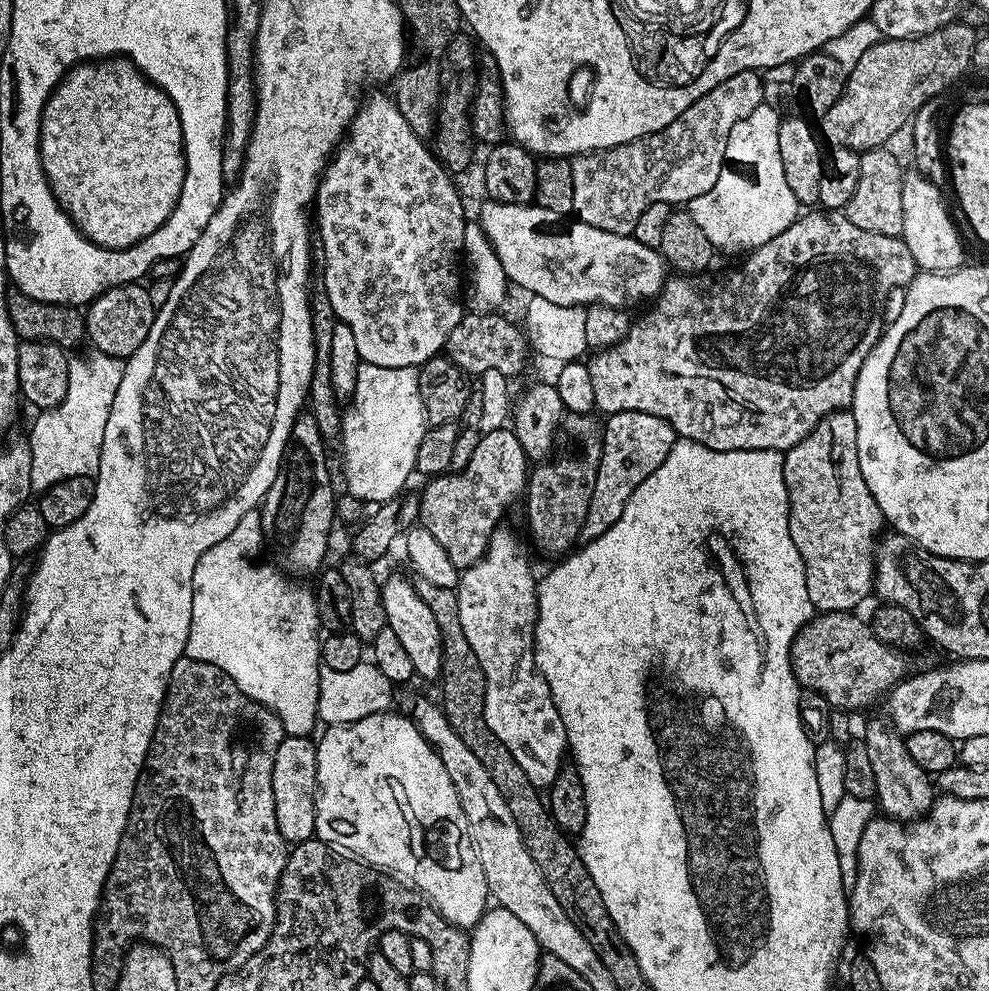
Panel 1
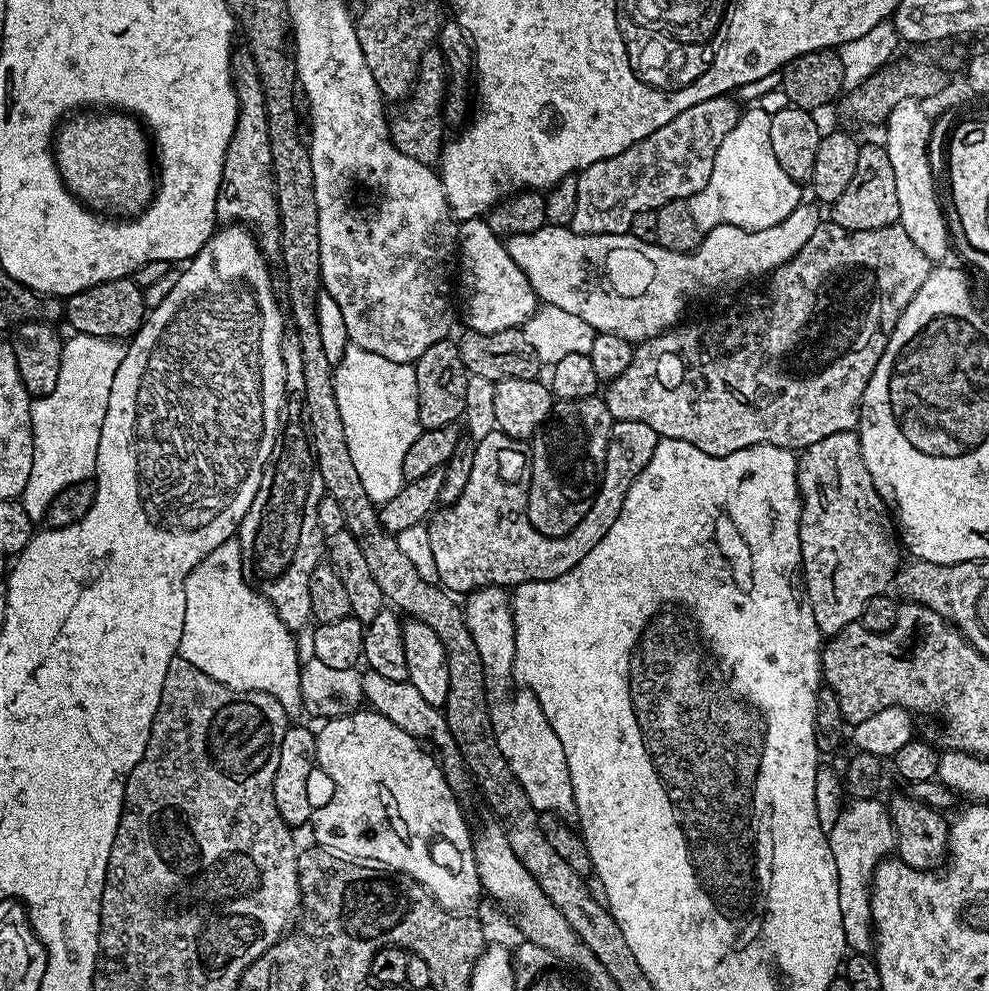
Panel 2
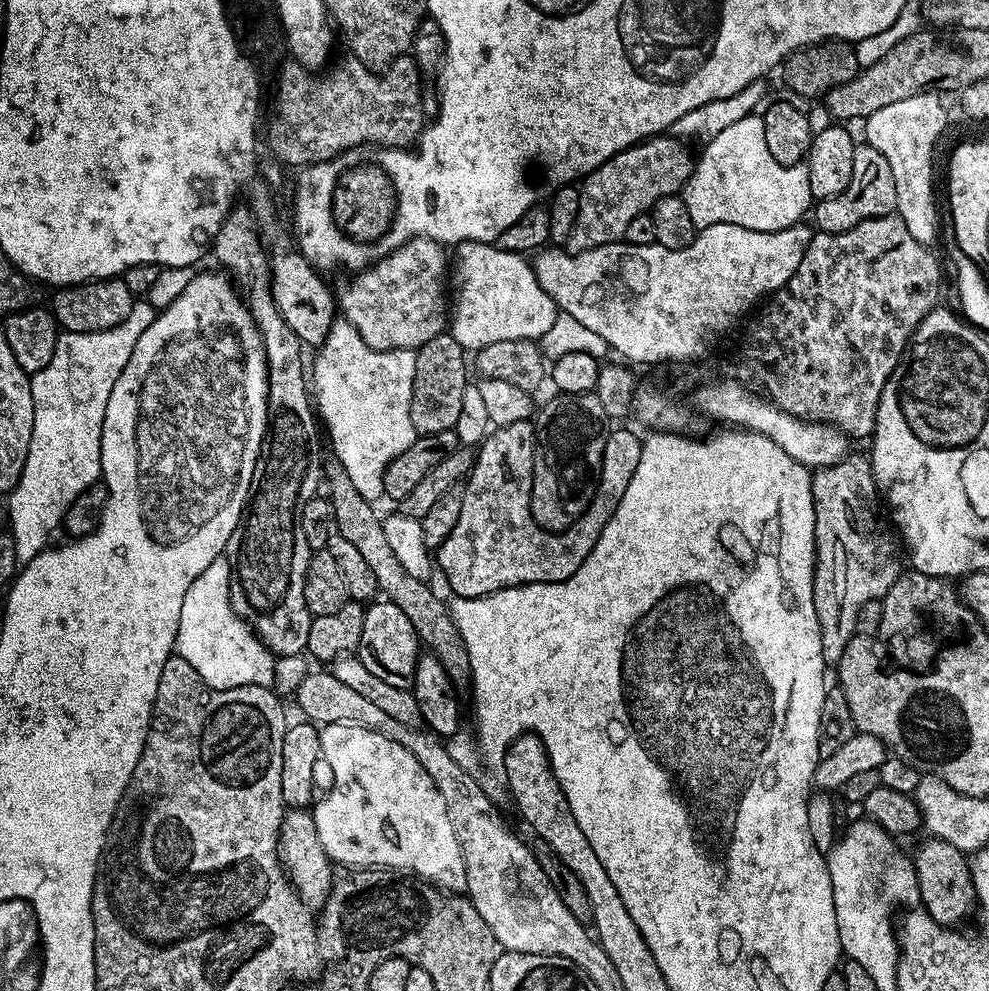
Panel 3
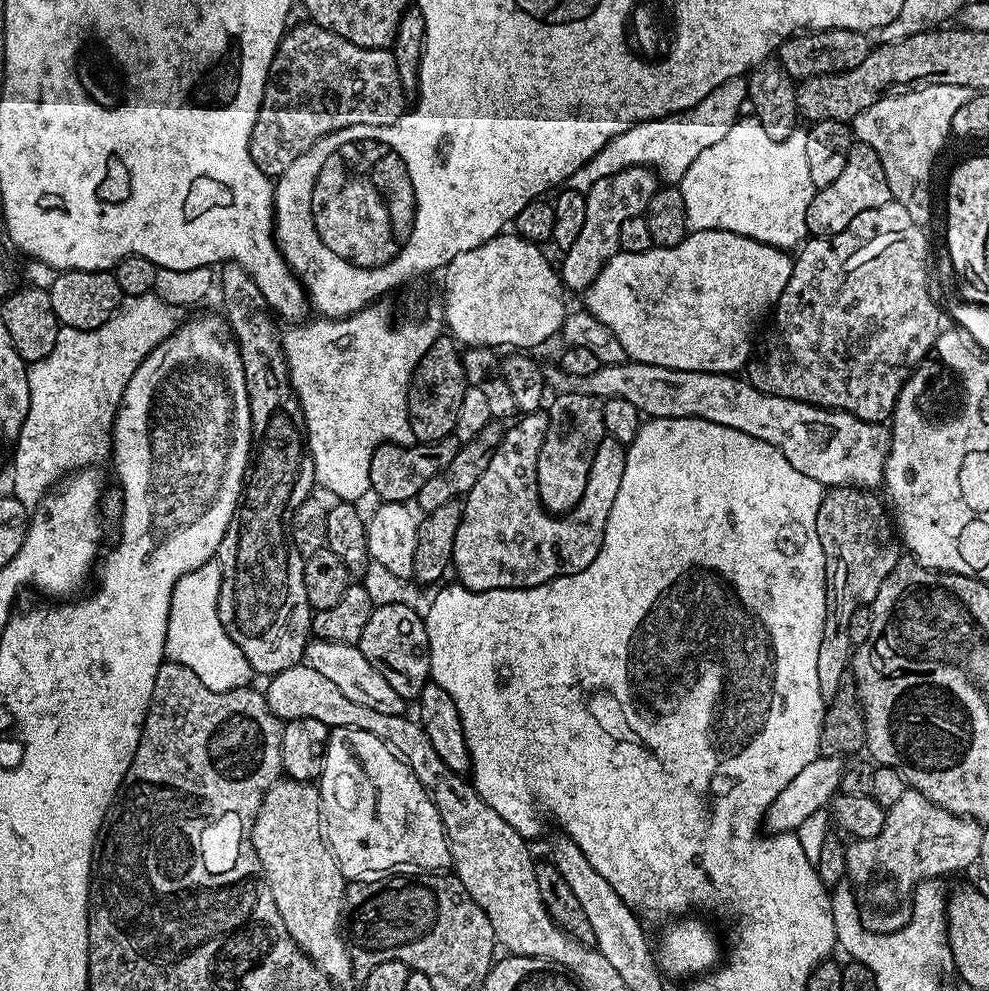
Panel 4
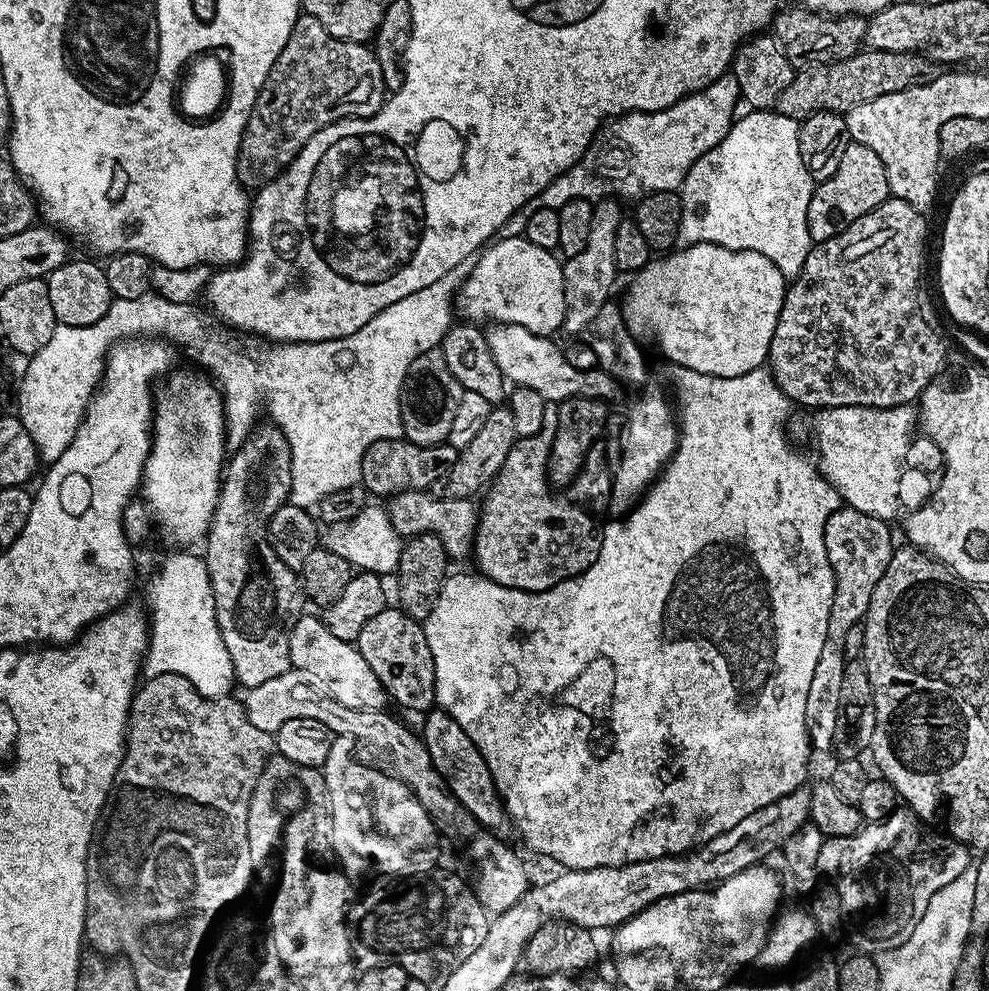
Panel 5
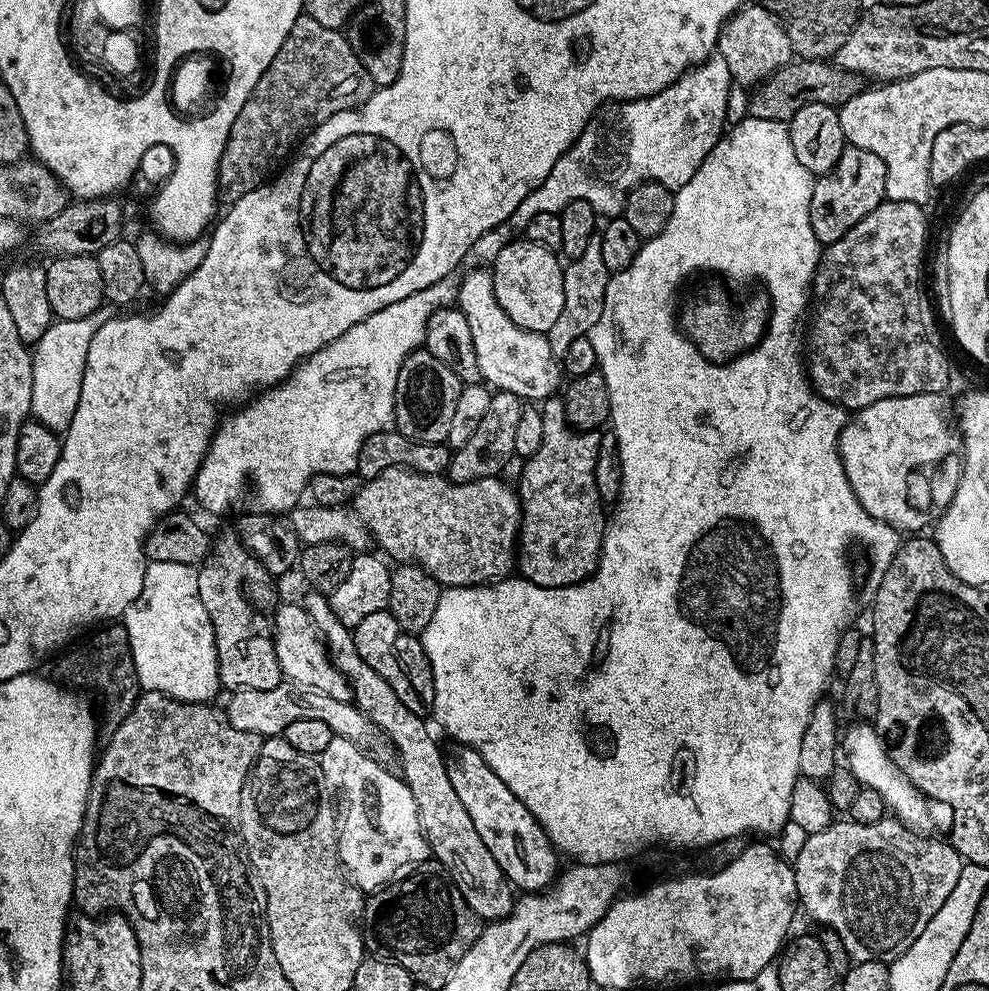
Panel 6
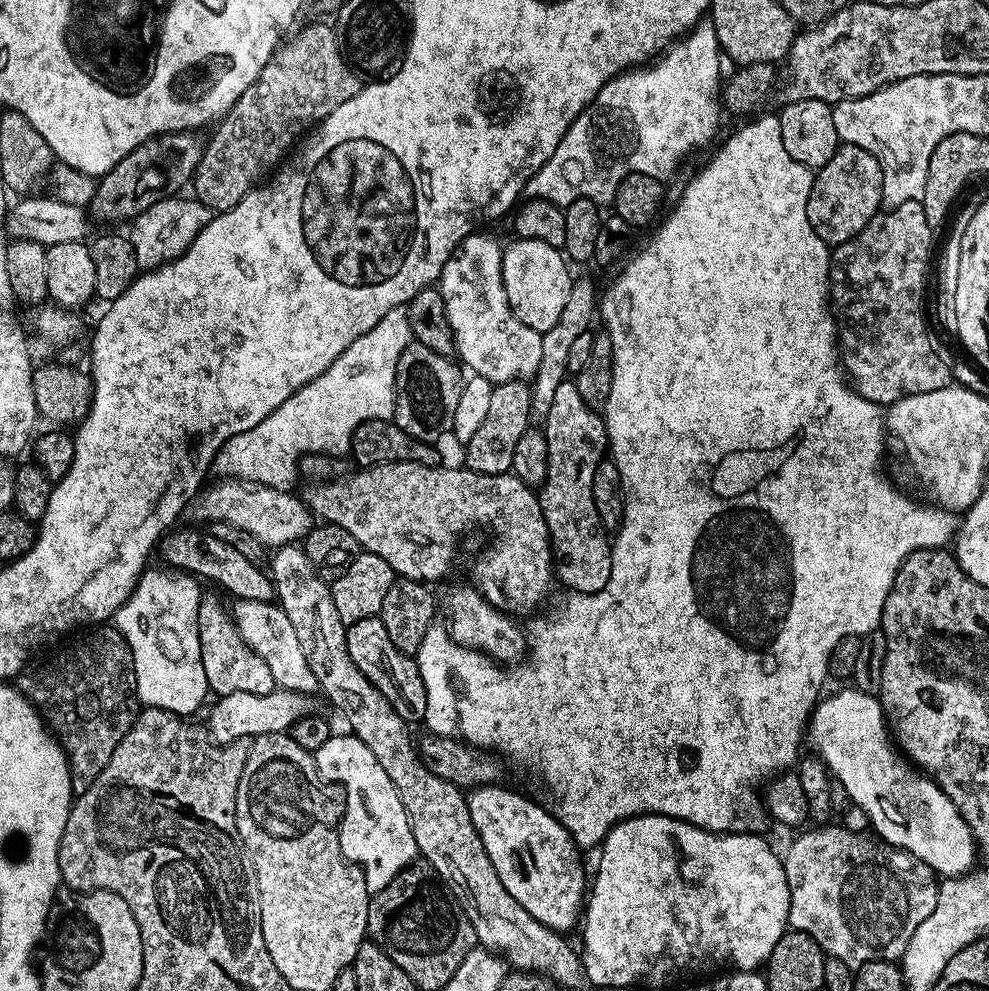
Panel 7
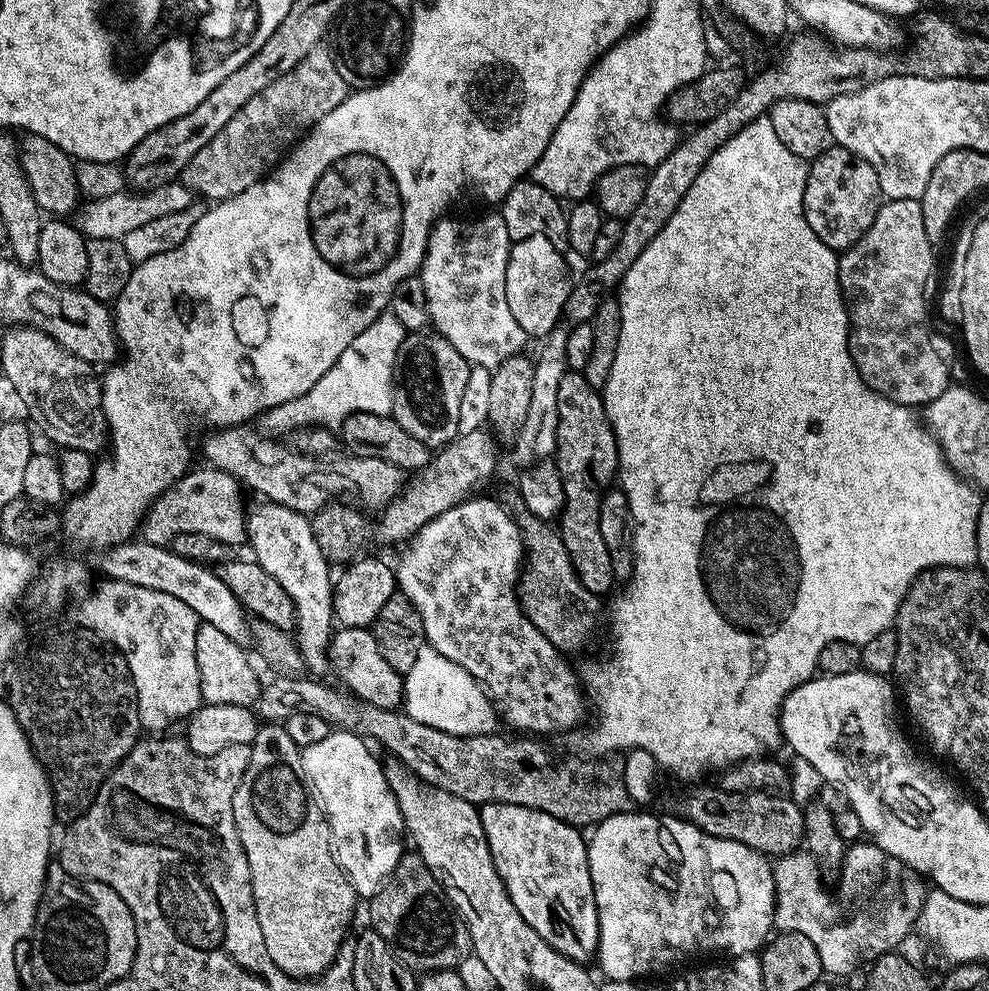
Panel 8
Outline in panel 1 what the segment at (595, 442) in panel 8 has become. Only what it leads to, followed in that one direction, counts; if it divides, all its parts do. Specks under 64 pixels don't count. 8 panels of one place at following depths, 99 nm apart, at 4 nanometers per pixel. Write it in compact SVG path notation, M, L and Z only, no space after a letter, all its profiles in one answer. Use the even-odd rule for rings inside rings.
M613 412L603 421L604 440L602 441L602 458L596 475L596 489L590 498L590 506L586 514L584 531L585 541L598 538L622 518L622 510L626 510L626 502L630 502L630 494L666 462L666 454L676 445L676 431L668 420L654 418L654 414L641 412ZM505 426L481 435L468 465L455 474L434 476L419 493L419 523L434 536L453 566L459 570L472 567L484 556L490 538L501 527L504 511L523 497L530 475L530 461L518 442L516 433Z

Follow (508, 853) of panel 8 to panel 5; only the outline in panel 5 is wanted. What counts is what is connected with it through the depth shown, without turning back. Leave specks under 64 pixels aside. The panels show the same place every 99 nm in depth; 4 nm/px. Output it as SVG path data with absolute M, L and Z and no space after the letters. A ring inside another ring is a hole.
M432 710L423 717L424 732L422 739L438 774L448 784L448 788L458 798L458 802L476 820L481 829L487 830L501 838L507 837L510 832L508 811L500 800L498 790L494 786L494 778L474 742L470 742L470 734L450 718L450 714L439 710Z

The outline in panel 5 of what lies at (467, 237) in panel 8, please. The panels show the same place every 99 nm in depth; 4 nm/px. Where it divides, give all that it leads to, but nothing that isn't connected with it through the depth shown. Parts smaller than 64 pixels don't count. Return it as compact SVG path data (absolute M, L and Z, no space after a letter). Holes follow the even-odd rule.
M493 323L491 327L486 332L488 349L509 385L538 390L538 394L542 394L542 398L549 402L569 400L575 396L612 402L622 389L621 381L599 366L590 370L574 370L574 366L566 362L564 348L556 345L555 339L539 336L513 324Z

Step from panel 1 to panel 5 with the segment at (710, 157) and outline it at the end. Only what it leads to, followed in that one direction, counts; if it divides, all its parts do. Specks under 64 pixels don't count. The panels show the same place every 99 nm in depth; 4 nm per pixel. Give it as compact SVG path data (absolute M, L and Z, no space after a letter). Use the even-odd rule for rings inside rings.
M605 198L595 201L590 218L590 235L586 237L586 250L574 254L563 261L564 265L564 323L563 331L583 333L589 324L598 318L598 310L609 303L612 287L618 273L614 262L614 233L622 219L622 213L615 199Z

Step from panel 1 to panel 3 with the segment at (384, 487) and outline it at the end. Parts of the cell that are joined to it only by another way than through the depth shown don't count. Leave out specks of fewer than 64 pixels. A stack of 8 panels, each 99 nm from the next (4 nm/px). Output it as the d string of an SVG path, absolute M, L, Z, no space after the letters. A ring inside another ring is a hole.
M343 318L332 325L326 342L319 345L316 361L310 364L310 388L314 393L314 408L319 419L328 427L328 436L332 439L332 452L335 459L346 470L354 490L362 498L373 502L384 496L384 471L406 446L417 438L414 422L410 418L410 402L414 390L414 366L416 354L411 348L402 350L376 350L368 345L362 334Z

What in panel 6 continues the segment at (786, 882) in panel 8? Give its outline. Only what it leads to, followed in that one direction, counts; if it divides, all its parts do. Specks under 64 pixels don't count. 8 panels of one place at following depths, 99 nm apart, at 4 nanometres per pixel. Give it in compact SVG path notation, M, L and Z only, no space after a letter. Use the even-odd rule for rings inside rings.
M850 818L843 819L837 819L830 826L826 826L826 830L818 830L806 836L802 852L794 861L794 878L796 879L799 907L801 904L820 923L820 926L833 928L842 938L842 946L846 946L848 955L852 957L853 961L883 960L891 962L897 960L903 952L910 950L914 938L918 938L918 934L922 934L922 930L926 930L926 922L930 922L930 918L934 918L934 914L938 914L938 910L942 910L942 902L946 902L946 898L950 898L950 890L954 890L954 886L958 886L958 878L962 874L965 861L947 839L931 840L931 835L914 832L895 818L885 818L878 821L877 824L859 824Z

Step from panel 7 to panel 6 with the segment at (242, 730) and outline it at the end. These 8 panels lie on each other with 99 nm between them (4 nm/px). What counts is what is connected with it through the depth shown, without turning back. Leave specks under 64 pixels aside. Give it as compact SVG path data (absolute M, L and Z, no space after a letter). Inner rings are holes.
M281 682L277 688L270 690L246 690L241 688L233 691L226 707L226 719L238 730L246 730L258 734L262 738L283 734L286 726L298 718L314 718L317 722L326 722L333 736L341 736L349 740L358 750L362 750L374 762L385 766L394 760L392 741L372 719L365 716L355 703L338 698L330 698L330 694L322 694L311 688L293 686Z

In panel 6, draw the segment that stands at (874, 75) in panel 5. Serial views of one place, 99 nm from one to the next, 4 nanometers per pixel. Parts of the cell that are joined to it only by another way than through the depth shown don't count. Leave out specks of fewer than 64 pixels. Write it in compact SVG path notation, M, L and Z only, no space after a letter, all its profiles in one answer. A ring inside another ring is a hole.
M793 59L792 63L782 66L778 71L766 77L761 84L751 89L752 97L748 100L748 116L766 118L767 120L783 120L785 122L794 118L798 110L807 104L831 104L839 106L845 104L863 92L866 80L854 72L846 72L837 68L835 63L828 60Z

